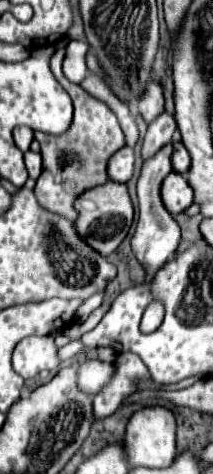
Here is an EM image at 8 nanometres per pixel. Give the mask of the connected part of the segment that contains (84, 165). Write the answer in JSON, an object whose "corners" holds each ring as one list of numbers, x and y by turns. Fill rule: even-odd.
{"corners":[[58,49,54,53,54,57,50,59,50,69,52,69,56,81,66,89,66,93,74,101,74,121,68,127,68,131,60,133,60,135,50,135,50,133,42,133,42,131,34,133,36,141,42,147,40,149,42,175,36,181,34,193,36,193,36,199,40,201,40,205,50,209,52,213,62,213,64,217,78,219,78,211,74,207,76,199,84,191,104,185,108,181,108,171,106,171,108,159,118,149,122,149,126,145,126,141,124,141,124,133,122,133,112,109,104,101,92,97,80,85,74,85,64,77,64,73,62,73,64,53,66,53,66,49]]}

